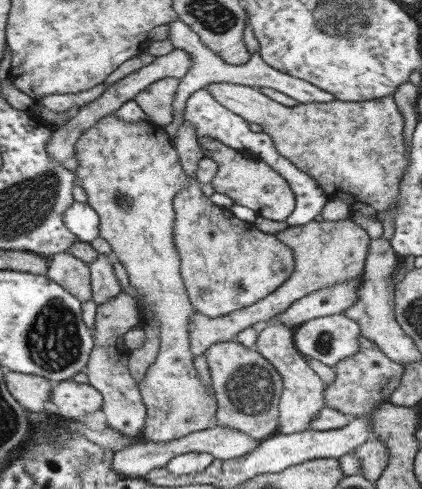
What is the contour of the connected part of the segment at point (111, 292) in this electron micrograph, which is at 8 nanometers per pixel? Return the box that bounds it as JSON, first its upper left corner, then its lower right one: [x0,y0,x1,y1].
[89,255,122,305]

